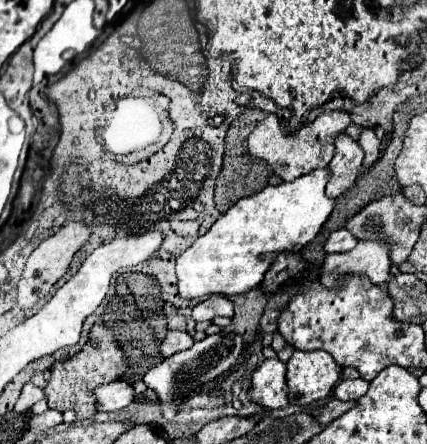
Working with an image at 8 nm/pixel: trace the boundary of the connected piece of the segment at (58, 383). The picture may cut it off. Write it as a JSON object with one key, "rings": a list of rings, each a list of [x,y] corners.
{"rings":[[[96,322],[90,330],[90,338],[84,344],[84,348],[78,354],[74,354],[72,358],[56,362],[52,366],[52,378],[48,380],[48,386],[44,390],[46,398],[48,398],[48,406],[58,412],[74,410],[78,420],[88,420],[96,414],[92,390],[100,384],[118,380],[122,376],[122,372],[124,372],[124,354],[112,336],[112,328],[106,328],[104,324]]]}

